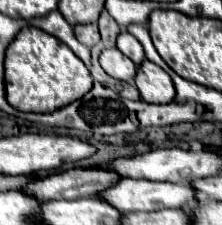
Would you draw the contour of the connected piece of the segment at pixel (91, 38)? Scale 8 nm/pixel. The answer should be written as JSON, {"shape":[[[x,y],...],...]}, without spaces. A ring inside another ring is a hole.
{"shape":[[[80,24],[80,26],[74,26],[74,34],[88,48],[92,48],[100,40],[98,24]]]}

